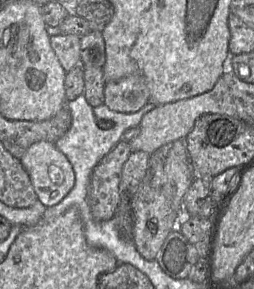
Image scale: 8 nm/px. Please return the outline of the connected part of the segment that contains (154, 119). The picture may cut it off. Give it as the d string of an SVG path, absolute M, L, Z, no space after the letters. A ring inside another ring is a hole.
M222 77L218 79L214 87L208 92L168 104L155 105L150 111L145 113L139 125L140 133L128 143L130 151L142 151L150 155L163 145L176 140L184 140L192 130L197 118L205 114L236 117L236 109L229 88Z

